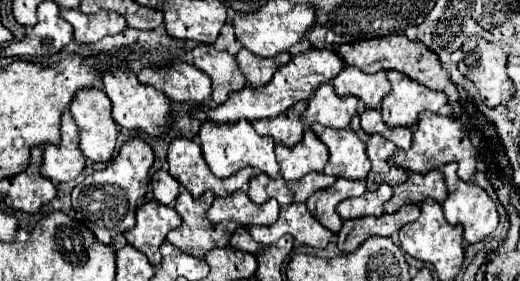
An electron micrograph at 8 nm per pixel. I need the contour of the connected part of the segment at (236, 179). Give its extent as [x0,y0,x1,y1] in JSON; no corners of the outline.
[167,137,253,199]

